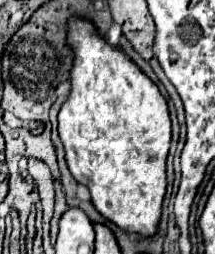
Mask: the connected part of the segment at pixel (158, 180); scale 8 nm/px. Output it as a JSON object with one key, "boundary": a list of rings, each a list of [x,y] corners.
{"boundary":[[[72,19],[68,23],[68,41],[76,53],[70,71],[72,91],[58,113],[58,133],[66,149],[66,163],[74,179],[88,187],[90,201],[96,211],[118,225],[126,233],[154,237],[162,217],[162,201],[166,195],[166,159],[170,149],[170,117],[166,99],[158,87],[118,49],[98,37],[90,21]]]}

